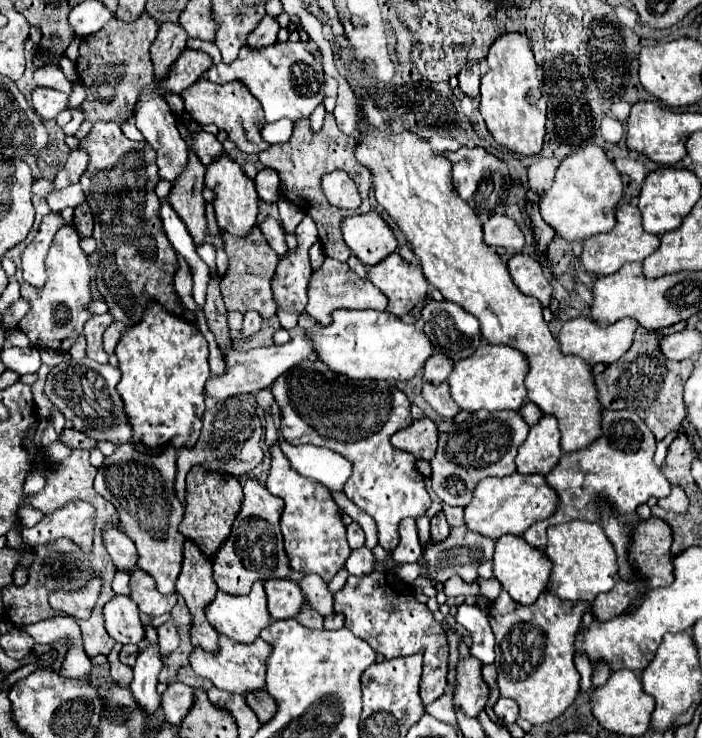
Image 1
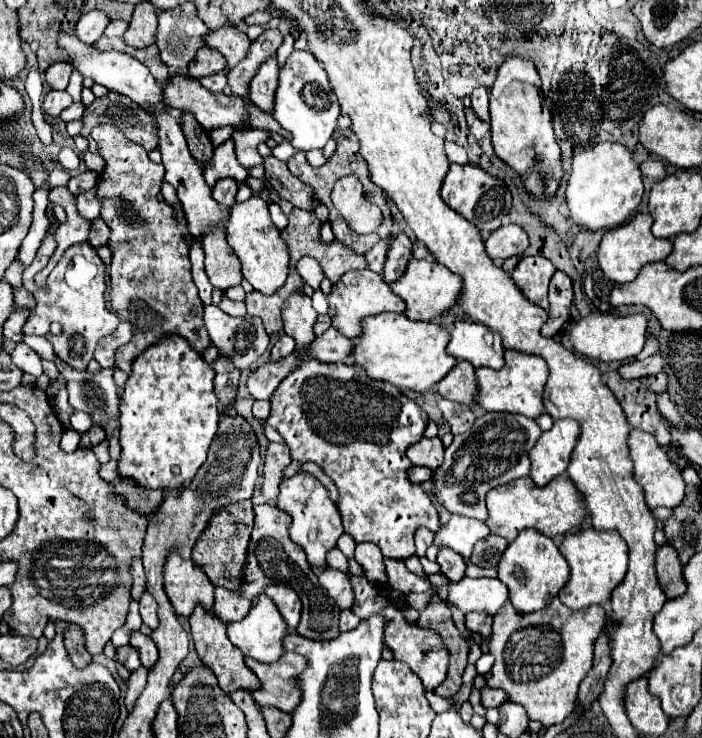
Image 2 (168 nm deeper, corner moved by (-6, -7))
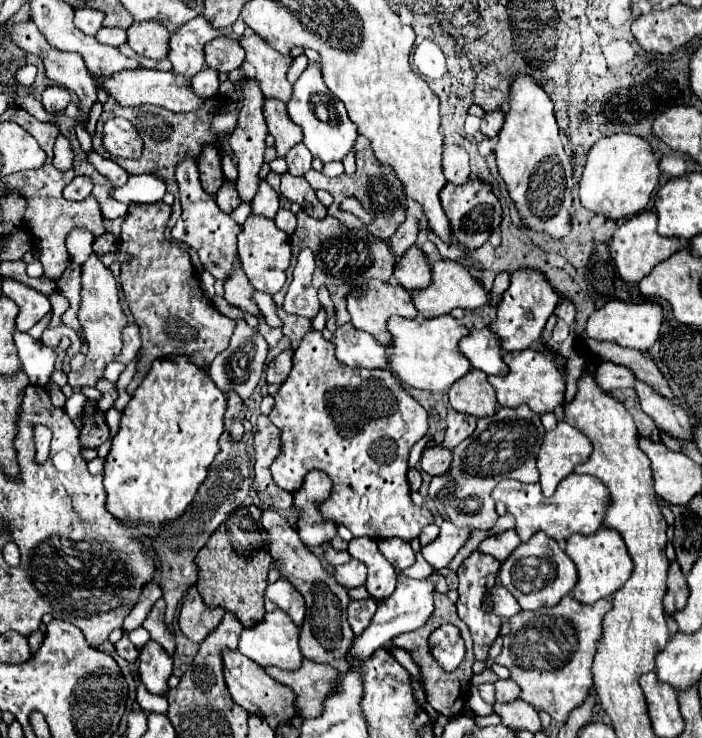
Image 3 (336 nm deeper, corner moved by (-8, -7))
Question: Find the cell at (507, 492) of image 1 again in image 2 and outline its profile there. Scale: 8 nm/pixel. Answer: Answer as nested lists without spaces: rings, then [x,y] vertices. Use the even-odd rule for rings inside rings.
[[[568,475],[552,479],[546,487],[536,487],[530,477],[500,485],[486,495],[486,507],[488,507],[486,519],[488,529],[494,535],[504,537],[508,543],[512,543],[522,529],[534,529],[548,537],[562,535],[566,531],[580,527],[588,515],[584,501],[580,499],[580,493],[576,493],[574,483],[570,481]]]

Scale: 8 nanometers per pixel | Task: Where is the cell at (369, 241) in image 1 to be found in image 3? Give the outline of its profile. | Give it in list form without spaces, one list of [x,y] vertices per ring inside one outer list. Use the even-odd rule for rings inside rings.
[[[412,245],[396,263],[394,279],[408,291],[426,289],[432,283],[432,265],[426,253]]]

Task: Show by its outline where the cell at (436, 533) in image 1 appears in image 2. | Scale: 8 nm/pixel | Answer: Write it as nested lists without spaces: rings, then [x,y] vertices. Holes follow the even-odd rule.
[[[442,547],[442,551],[438,551],[436,563],[440,565],[440,571],[450,579],[450,581],[460,581],[460,577],[464,577],[464,557],[456,551],[452,551],[450,547]]]

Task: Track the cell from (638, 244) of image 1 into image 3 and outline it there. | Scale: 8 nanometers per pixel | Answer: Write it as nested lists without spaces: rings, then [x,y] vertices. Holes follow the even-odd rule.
[[[644,211],[644,213],[638,213],[636,217],[628,219],[626,223],[622,223],[612,241],[610,241],[610,255],[618,267],[618,273],[624,281],[628,283],[638,283],[640,279],[644,279],[658,263],[666,261],[668,257],[672,257],[680,247],[682,243],[678,239],[670,239],[670,237],[662,237],[658,231],[656,231],[656,223],[658,223],[658,217],[654,211]]]

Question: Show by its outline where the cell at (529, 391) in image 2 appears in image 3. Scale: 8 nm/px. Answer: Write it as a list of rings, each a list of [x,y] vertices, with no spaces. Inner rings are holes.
[[[524,349],[524,351],[510,351],[504,353],[504,361],[510,367],[510,373],[506,377],[490,377],[490,385],[496,391],[498,403],[502,407],[518,407],[526,403],[534,413],[542,415],[548,411],[554,411],[558,405],[564,403],[564,393],[566,393],[566,383],[562,371],[552,363],[546,353],[536,349]]]

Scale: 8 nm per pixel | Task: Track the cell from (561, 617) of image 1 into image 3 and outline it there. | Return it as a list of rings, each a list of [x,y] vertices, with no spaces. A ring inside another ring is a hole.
[[[566,595],[552,609],[520,611],[510,617],[512,631],[504,637],[502,653],[496,657],[512,673],[512,681],[522,687],[520,699],[534,705],[536,711],[546,711],[554,721],[566,721],[570,711],[580,707],[592,689],[592,661],[598,641],[602,639],[602,619],[612,609],[610,599],[600,599],[592,605]]]

